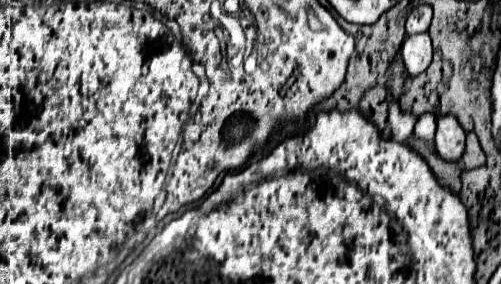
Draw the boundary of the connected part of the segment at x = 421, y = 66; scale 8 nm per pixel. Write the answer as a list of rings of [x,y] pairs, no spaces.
[[[428,33],[420,35],[408,35],[402,43],[402,57],[406,63],[406,71],[410,77],[416,77],[422,73],[430,61],[432,61],[432,43]]]

